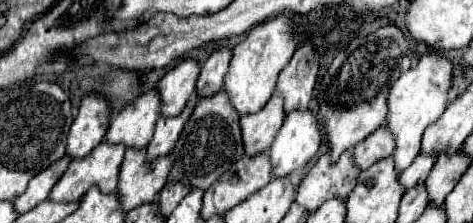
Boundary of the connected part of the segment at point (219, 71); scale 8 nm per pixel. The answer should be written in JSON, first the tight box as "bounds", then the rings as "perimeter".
{"bounds":[197,46,233,98],"perimeter":[[[221,46],[207,58],[207,62],[203,64],[203,70],[199,74],[199,80],[197,80],[197,96],[205,98],[223,88],[223,78],[227,74],[231,54],[233,54],[233,50],[229,46]]]}

